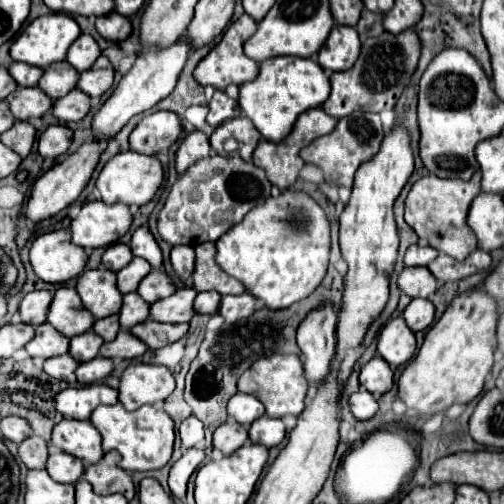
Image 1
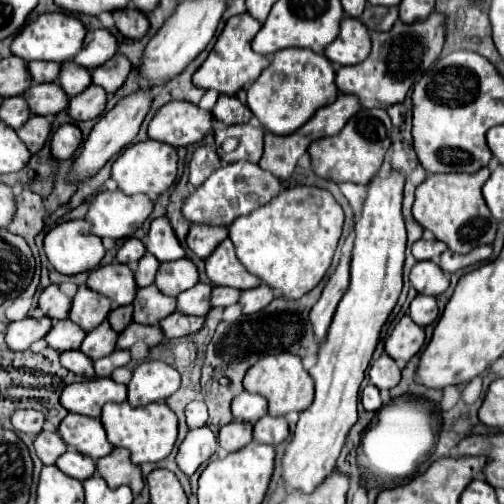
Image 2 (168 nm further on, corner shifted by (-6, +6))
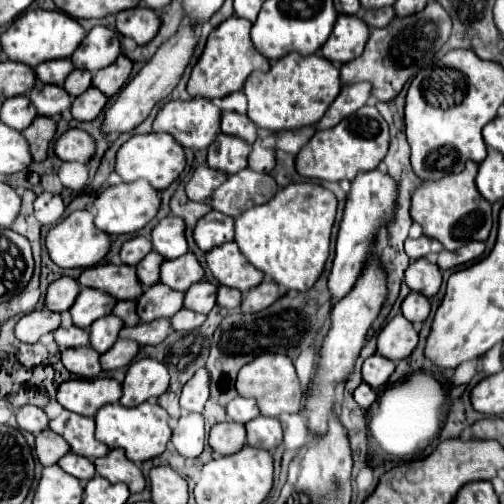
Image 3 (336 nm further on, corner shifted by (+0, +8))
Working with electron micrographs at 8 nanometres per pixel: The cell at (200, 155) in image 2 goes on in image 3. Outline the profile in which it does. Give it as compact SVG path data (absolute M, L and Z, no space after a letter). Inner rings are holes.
M200 166L196 168L192 180L188 182L186 186L186 194L190 200L194 202L206 202L212 198L212 192L226 180L228 176L218 172L218 170L212 170L208 166Z

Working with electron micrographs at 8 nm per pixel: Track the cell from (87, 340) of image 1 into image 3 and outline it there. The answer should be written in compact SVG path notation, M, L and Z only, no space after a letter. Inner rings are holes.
M114 314L96 320L90 326L90 346L94 346L100 354L104 354L118 340L118 332L122 330L122 326L124 322Z

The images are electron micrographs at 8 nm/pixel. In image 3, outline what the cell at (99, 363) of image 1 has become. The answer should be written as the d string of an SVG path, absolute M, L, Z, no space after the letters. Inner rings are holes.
M118 340L108 352L100 356L100 364L106 372L124 368L134 360L134 356L138 354L138 348L140 346L134 340Z

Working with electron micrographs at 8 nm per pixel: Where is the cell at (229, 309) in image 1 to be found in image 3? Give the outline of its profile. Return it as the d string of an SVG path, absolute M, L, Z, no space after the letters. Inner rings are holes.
M264 280L262 284L258 284L256 288L252 288L250 292L246 292L244 302L242 302L242 312L244 314L254 314L260 312L264 308L268 308L270 304L274 304L280 298L280 288L274 280Z

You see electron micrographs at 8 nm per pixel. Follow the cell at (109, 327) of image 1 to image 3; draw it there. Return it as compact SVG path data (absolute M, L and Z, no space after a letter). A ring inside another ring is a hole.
M124 300L124 302L118 302L116 308L114 308L114 314L118 318L124 320L126 326L136 326L140 322L138 314L136 314L136 300Z

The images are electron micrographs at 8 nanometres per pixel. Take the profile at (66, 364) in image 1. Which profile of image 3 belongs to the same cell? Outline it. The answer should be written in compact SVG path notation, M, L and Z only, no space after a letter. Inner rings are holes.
M68 348L62 352L62 364L80 378L96 378L100 376L100 354L90 348Z

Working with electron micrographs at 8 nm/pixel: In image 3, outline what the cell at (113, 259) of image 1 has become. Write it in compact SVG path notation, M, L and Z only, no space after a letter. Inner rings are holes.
M136 236L136 238L128 240L128 242L122 246L122 250L120 250L120 258L122 258L124 264L128 264L128 266L136 266L136 264L138 264L150 250L152 250L150 240L144 238L144 236Z

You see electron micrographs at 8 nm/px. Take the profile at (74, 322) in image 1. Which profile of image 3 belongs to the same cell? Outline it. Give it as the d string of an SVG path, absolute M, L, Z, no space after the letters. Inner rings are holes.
M82 288L74 306L70 308L72 322L78 328L88 328L94 320L112 314L114 304L116 304L116 298L106 292L102 292L102 290L98 292L94 288Z

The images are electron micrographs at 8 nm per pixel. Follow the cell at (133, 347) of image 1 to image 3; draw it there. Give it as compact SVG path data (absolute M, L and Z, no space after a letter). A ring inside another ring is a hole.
M160 318L160 320L148 322L148 324L142 322L142 324L134 326L134 328L122 328L120 338L136 340L142 346L146 346L146 344L160 344L170 334L170 330L172 330L170 320L168 318Z

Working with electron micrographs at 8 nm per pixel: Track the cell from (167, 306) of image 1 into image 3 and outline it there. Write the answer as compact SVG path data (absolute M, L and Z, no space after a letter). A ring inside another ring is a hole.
M196 282L188 288L186 292L186 298L184 298L184 306L194 310L194 312L200 312L200 314L208 314L214 306L216 306L216 292L218 292L218 286L212 284L212 282Z

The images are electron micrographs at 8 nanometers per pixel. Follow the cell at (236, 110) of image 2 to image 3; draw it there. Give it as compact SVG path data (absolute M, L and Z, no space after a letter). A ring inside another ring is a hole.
M222 112L222 132L228 136L242 138L250 146L256 142L256 126L248 116L234 114L234 112Z

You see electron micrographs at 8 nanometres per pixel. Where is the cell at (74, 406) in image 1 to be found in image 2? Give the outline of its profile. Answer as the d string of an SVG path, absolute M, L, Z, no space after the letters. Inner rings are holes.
M92 378L68 384L60 396L60 404L66 410L94 418L100 416L106 402L126 402L126 386L112 378Z

